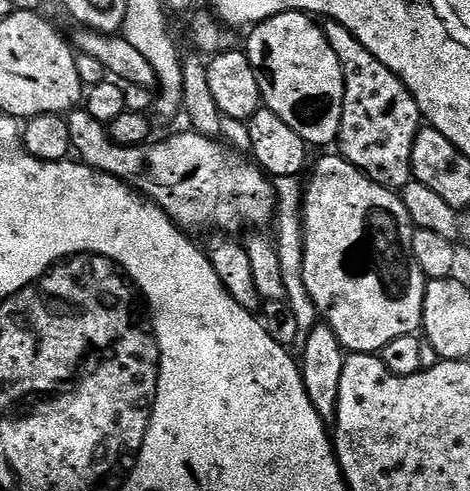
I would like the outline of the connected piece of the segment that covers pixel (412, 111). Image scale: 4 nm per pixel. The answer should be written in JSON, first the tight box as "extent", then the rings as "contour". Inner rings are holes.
{"extent":[323,19,423,192],"contour":[[[325,19],[323,30],[339,57],[344,75],[344,113],[338,146],[345,159],[389,191],[400,192],[413,179],[411,149],[423,120],[409,90],[381,61],[374,59],[339,21]]]}

